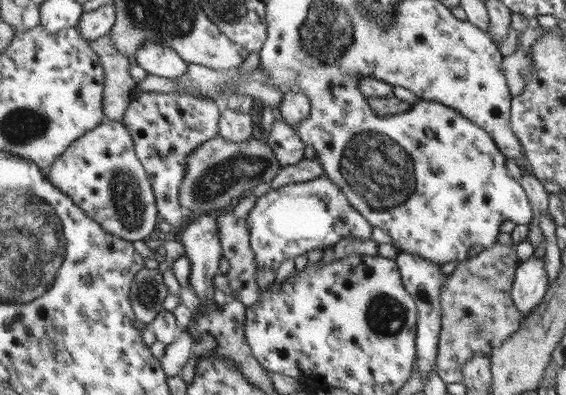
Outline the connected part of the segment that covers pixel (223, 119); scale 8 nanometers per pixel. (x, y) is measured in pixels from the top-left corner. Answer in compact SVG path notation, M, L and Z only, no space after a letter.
M222 108L218 122L219 135L233 142L249 140L255 133L255 120L250 113L234 109Z

